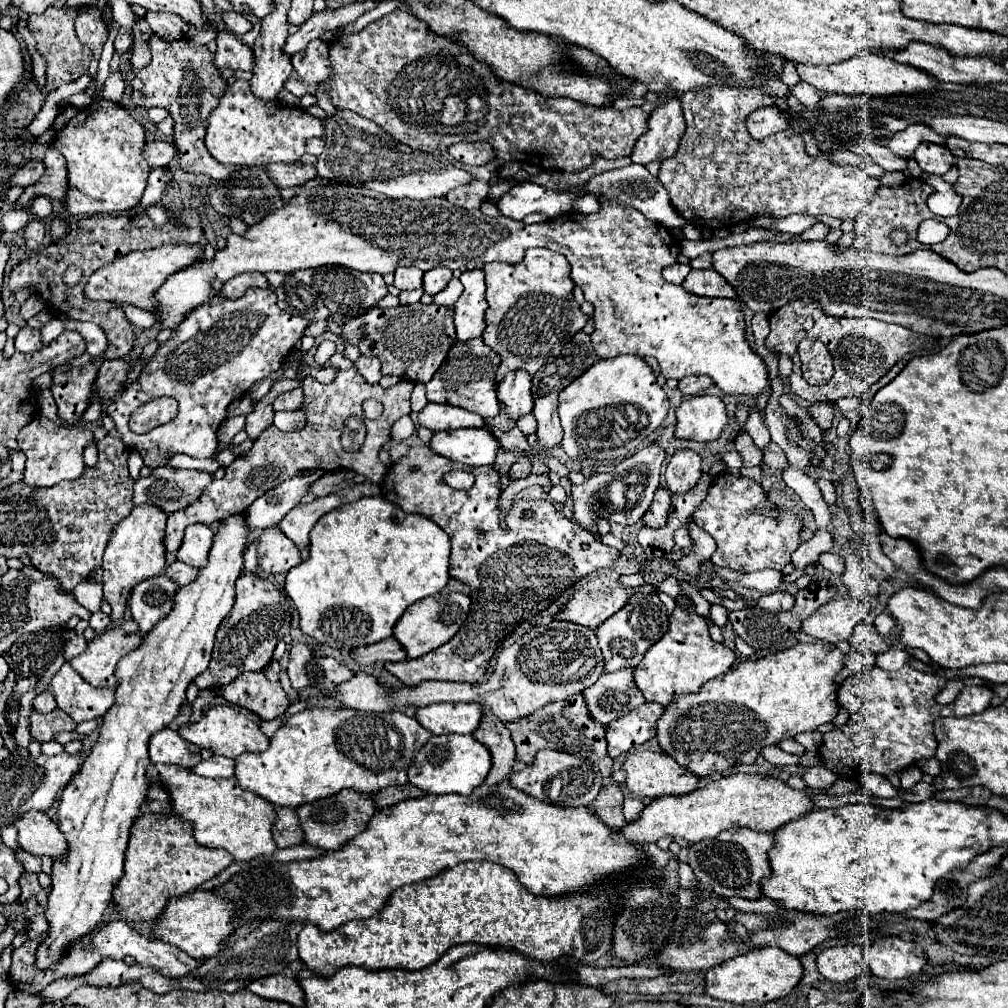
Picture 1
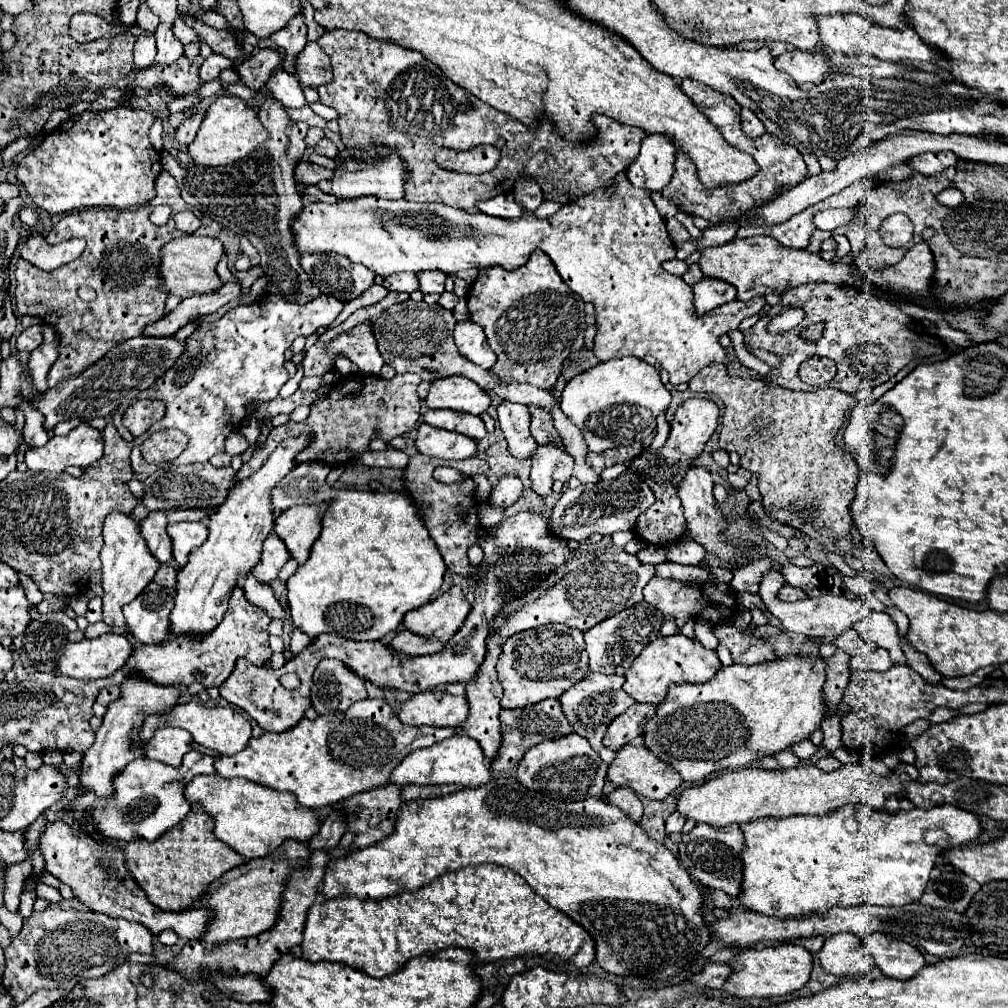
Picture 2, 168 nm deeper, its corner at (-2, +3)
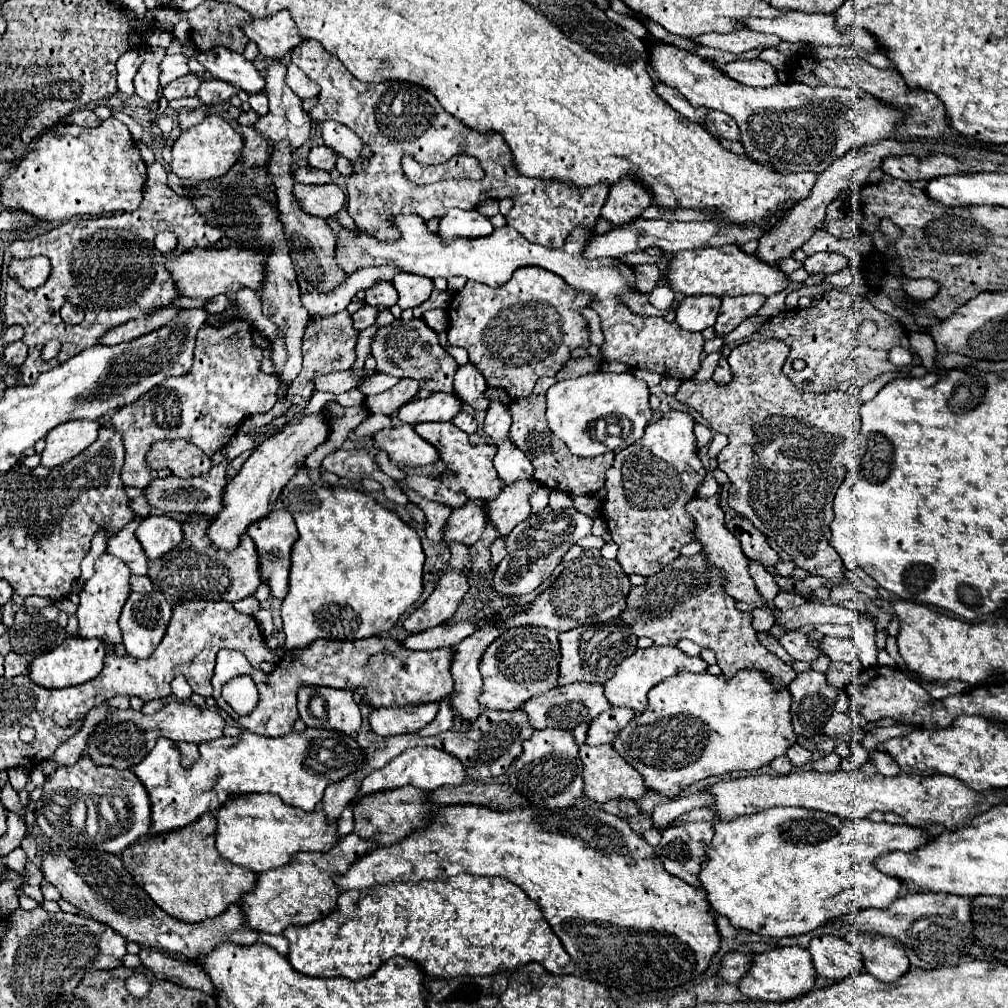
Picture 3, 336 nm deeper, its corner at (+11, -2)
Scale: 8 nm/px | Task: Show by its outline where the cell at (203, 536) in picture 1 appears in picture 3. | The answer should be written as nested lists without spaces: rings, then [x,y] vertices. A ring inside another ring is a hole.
[[[148,515],[136,529],[136,537],[146,557],[152,561],[182,541],[182,527],[168,515]]]

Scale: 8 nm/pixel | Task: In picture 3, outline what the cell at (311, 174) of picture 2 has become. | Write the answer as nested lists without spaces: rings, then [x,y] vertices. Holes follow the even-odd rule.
[[[302,167],[302,169],[296,169],[294,171],[294,177],[300,181],[300,183],[330,183],[330,173],[328,171],[322,171],[322,169],[314,169],[314,167]]]

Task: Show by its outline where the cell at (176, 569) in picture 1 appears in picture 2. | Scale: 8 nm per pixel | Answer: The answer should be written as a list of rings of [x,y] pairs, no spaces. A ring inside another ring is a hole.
[[[161,564],[159,572],[155,574],[155,582],[161,584],[161,586],[175,586],[175,582],[177,582],[177,568]]]

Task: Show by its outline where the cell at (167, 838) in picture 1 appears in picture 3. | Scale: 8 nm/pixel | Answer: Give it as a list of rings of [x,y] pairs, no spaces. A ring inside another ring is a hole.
[[[202,815],[182,831],[170,835],[140,839],[134,847],[122,851],[124,867],[134,875],[136,883],[162,907],[168,915],[182,921],[204,921],[222,915],[228,905],[240,901],[256,885],[256,873],[238,867],[216,851],[216,817]]]

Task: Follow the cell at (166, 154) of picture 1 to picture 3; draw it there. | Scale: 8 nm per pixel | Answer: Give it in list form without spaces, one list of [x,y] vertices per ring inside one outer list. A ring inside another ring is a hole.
[[[204,105],[204,107],[198,107],[198,109],[192,109],[192,111],[182,111],[180,115],[178,115],[178,123],[180,123],[180,127],[182,127],[182,131],[186,131],[186,129],[190,129],[192,125],[196,125],[196,123],[200,123],[206,115],[208,115],[208,105]]]

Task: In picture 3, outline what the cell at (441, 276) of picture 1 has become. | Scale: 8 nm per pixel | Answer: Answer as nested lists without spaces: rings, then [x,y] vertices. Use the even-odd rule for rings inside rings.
[[[400,273],[394,279],[394,289],[400,295],[398,305],[402,309],[416,309],[430,297],[434,283],[432,283],[432,279],[426,279],[426,277],[414,275],[414,273]]]

